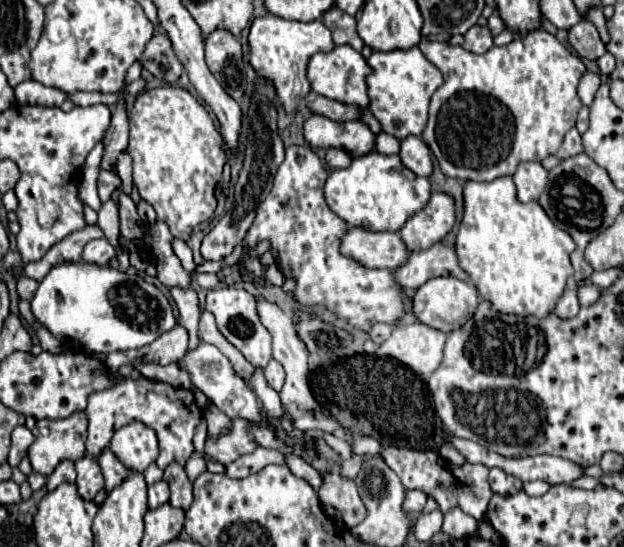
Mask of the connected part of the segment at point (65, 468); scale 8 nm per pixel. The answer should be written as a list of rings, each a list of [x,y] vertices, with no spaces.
[[[62,460],[58,464],[58,468],[48,476],[48,482],[46,482],[46,488],[48,492],[56,490],[62,482],[74,482],[76,480],[76,470],[74,470],[74,462],[70,460]]]

